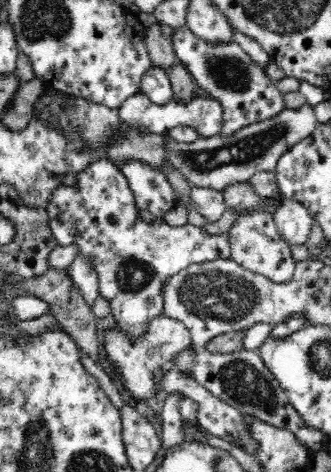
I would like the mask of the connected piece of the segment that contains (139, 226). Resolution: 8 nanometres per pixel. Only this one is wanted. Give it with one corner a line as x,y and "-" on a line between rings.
101,160
83,175
79,175
78,183
80,189
65,187
56,192
56,197
52,200
53,206
47,211
51,217
51,229
61,245
76,240
80,244
81,253
92,252
96,256
96,267
99,268
101,277
100,295
110,302
115,319
120,324
128,325
128,328
138,329
154,313
162,312
161,303
158,302
159,288
169,274
175,274
191,263
232,258
231,232
209,232
206,226
201,228
189,223
183,226
167,224
167,230
147,228
147,222
138,220
136,202
124,178
108,160

